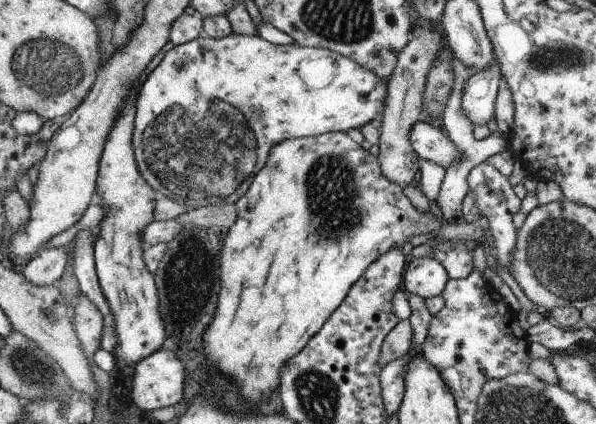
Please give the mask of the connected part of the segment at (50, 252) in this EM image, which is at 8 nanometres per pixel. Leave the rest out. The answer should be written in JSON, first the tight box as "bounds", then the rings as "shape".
{"bounds":[22,246,67,287],"shape":[[[65,246],[41,250],[22,268],[24,279],[38,287],[48,287],[64,273],[67,257]]]}

